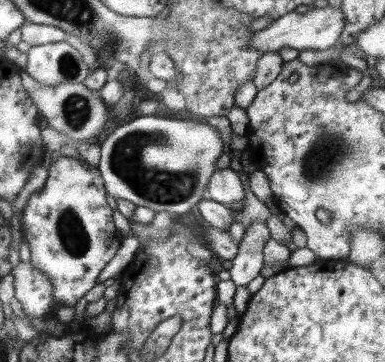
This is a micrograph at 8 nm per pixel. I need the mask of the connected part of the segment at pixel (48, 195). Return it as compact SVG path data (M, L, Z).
M62 156L51 163L45 186L31 194L24 207L20 224L23 237L29 242L30 263L49 278L53 300L59 306L75 307L91 287L98 284L99 273L115 256L122 242L123 236L113 223L114 211L107 204L105 196L107 192L98 168L75 157Z

